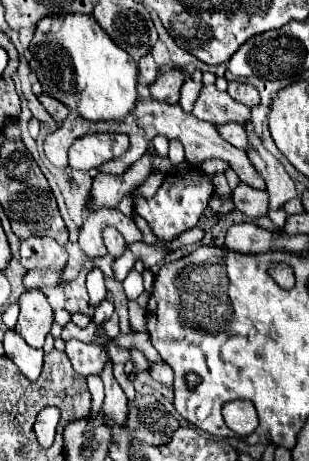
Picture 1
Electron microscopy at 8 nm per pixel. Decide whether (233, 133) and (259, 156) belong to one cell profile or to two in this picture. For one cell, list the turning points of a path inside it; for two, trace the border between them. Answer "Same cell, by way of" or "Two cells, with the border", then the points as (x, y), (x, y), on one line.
Two cells, with the border (242, 124), (246, 131), (246, 138), (248, 138), (249, 140), (248, 149), (245, 150)

